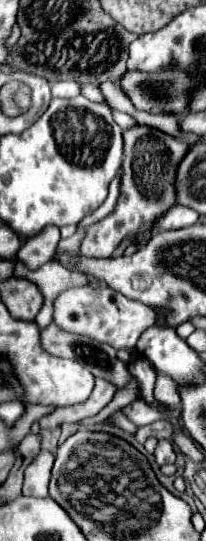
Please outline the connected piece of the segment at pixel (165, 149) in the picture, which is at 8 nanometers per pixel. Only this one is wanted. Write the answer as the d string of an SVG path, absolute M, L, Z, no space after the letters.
M134 125L124 131L124 159L120 177L120 197L110 215L86 227L80 253L86 257L104 257L127 237L136 237L138 245L147 243L153 232L152 223L176 205L176 171L190 145L148 125Z

